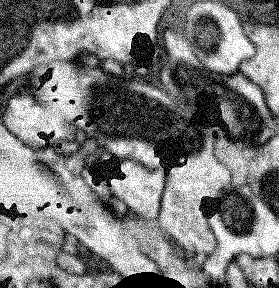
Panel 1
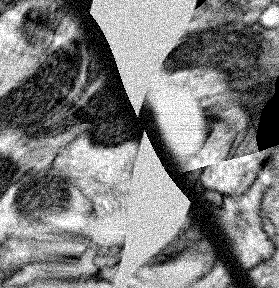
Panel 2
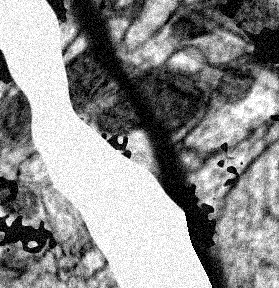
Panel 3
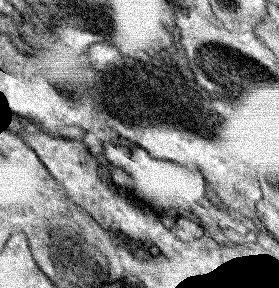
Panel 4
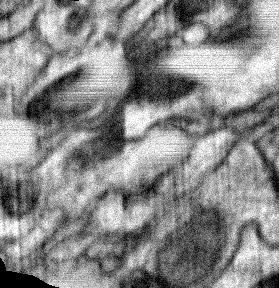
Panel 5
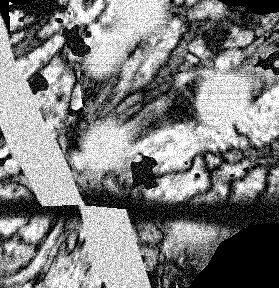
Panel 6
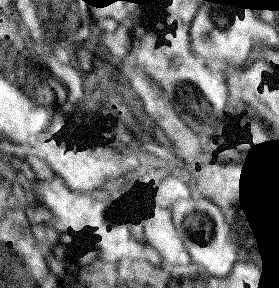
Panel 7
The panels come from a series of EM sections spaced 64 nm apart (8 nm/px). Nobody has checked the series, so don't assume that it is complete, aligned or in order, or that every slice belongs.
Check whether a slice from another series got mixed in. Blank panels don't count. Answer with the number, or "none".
none

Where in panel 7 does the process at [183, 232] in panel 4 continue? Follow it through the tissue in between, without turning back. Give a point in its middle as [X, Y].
[192, 284]

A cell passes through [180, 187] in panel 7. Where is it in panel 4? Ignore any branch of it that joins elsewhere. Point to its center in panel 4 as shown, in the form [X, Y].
[136, 100]

